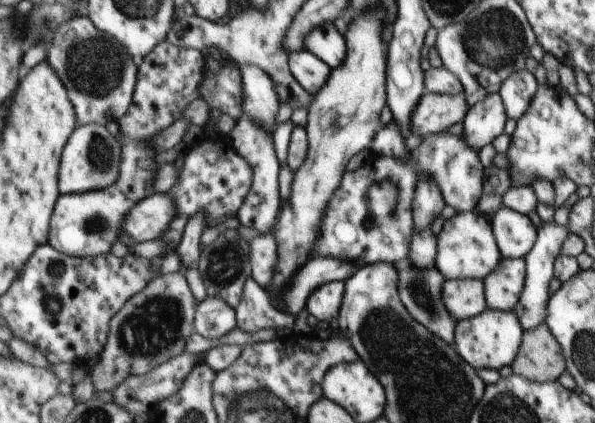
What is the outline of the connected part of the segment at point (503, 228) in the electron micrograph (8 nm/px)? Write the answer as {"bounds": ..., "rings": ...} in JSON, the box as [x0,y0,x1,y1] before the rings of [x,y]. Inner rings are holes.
{"bounds":[493,208,537,258],"rings":[[[500,208],[493,217],[493,234],[504,258],[523,258],[532,249],[537,238],[537,228],[527,215]]]}

